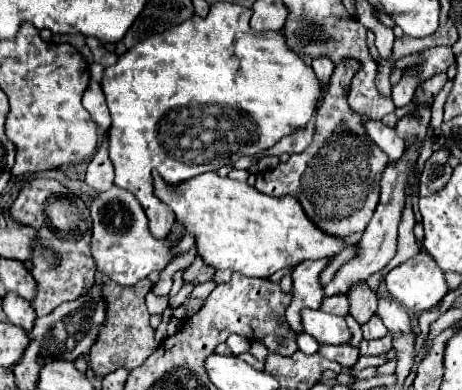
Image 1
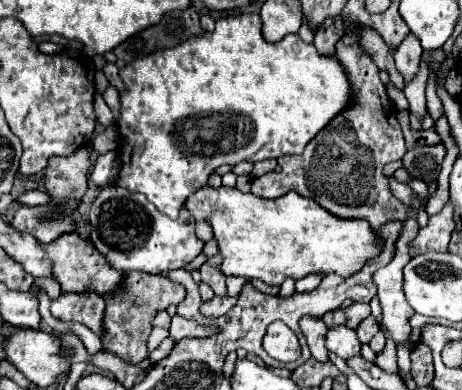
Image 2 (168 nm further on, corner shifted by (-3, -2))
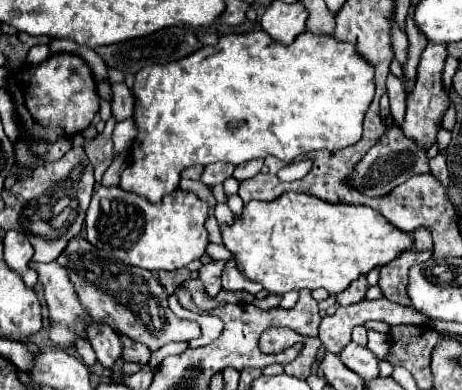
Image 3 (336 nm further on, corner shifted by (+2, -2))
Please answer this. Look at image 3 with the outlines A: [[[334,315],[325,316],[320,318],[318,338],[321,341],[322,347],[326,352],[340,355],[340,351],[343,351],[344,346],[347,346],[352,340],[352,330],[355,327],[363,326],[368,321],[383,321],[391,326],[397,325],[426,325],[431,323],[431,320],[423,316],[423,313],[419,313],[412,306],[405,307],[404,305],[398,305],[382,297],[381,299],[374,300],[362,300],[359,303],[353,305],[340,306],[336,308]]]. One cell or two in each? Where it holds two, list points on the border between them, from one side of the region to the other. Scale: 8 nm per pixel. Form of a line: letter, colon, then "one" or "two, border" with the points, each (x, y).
A: one

